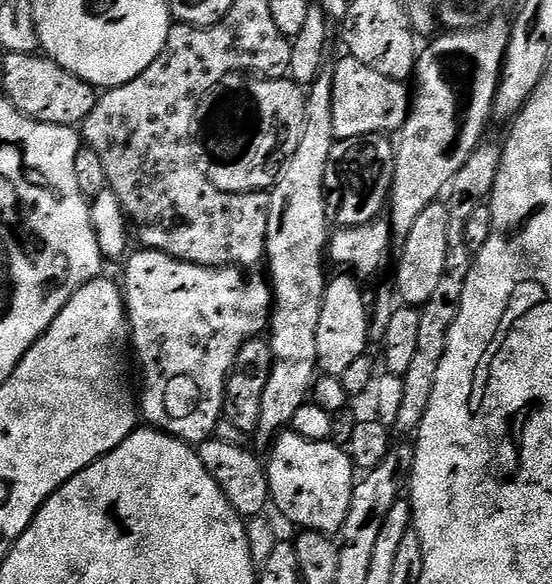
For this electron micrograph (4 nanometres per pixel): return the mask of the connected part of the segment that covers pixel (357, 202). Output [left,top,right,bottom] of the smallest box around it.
[331,134,396,227]

